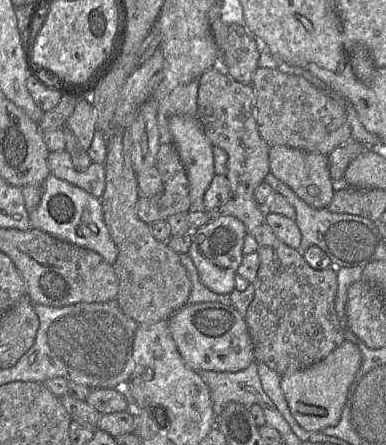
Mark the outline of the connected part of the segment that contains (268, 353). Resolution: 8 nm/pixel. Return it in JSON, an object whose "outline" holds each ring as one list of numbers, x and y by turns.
{"outline":[[211,68,198,78,198,96,196,117,200,121,205,135,213,145,228,154,226,177,230,182,232,197,214,211,207,211,211,216,232,216,241,221,246,233,254,237,258,244,256,253,259,257,259,269,254,286,254,298,247,308,244,320,251,337,254,357,257,363,264,363,280,376,306,369,323,359,345,341,344,330,335,310,335,298,338,290,337,269,329,267,315,270,303,259,302,254,281,241,266,221,266,211,254,196,255,189,265,180,270,172,269,148,260,136,253,113,255,93,251,85,237,82,221,71]]}

